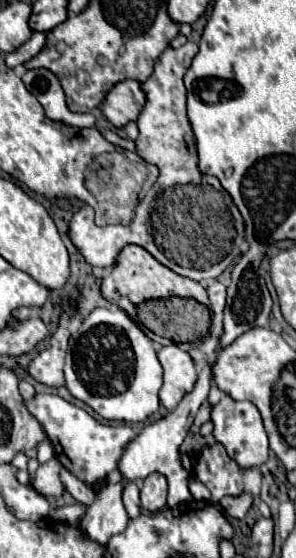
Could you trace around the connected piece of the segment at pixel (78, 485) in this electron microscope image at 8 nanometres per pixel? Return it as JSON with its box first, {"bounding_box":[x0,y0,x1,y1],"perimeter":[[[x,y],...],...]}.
{"bounding_box":[60,469,96,505],"perimeter":[[[62,469],[60,471],[60,477],[62,477],[62,483],[64,487],[68,489],[68,493],[82,505],[92,505],[96,501],[96,491],[92,487],[88,487],[84,481],[80,481],[78,477],[74,477],[68,469]]]}

